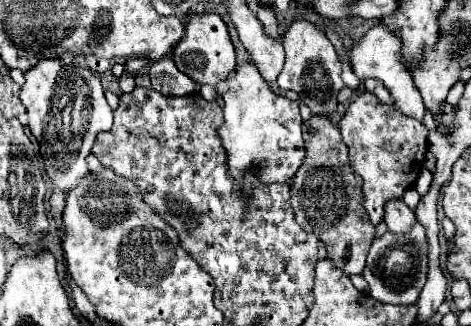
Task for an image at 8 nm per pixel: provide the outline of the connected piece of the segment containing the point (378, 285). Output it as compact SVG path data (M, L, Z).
M414 222L414 228L406 234L394 234L386 230L382 236L374 238L372 248L366 258L366 266L362 270L362 278L370 286L370 296L386 302L386 304L414 304L426 284L426 270L428 270L428 240L426 228L422 222Z

